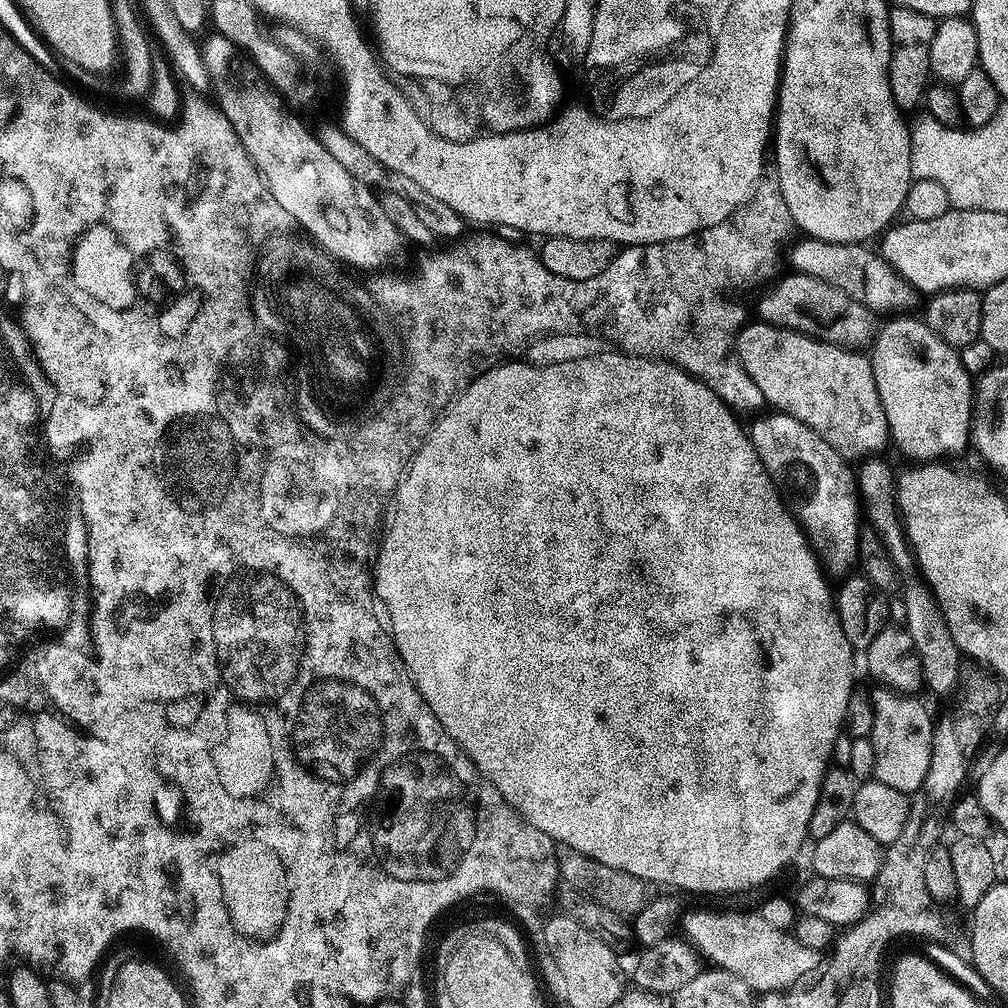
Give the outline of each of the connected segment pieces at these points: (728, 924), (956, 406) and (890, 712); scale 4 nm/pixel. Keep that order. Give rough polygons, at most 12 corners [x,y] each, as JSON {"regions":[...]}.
{"regions":[[[696,908],[683,939],[753,993],[791,989],[821,953],[759,911]],[[923,319],[879,325],[870,359],[891,443],[970,444],[974,380]],[[870,692],[874,777],[909,794],[930,770],[934,719],[915,695]]]}

